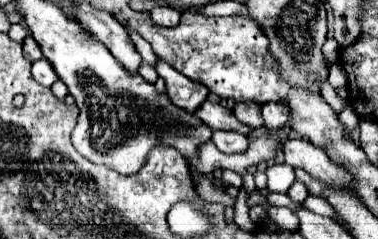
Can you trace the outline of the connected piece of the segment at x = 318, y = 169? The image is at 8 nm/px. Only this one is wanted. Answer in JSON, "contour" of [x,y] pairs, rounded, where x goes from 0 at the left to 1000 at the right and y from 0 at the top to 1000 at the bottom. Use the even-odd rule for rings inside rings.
{"contour":[[[765,577],[749,603],[749,644],[754,644],[754,678],[770,686],[775,703],[802,703],[823,736],[844,745],[860,770],[876,770],[881,787],[923,795],[918,770],[929,762],[929,736],[918,736],[918,720],[902,695],[881,686],[870,653],[854,636],[854,619],[823,603],[817,586]]]}

